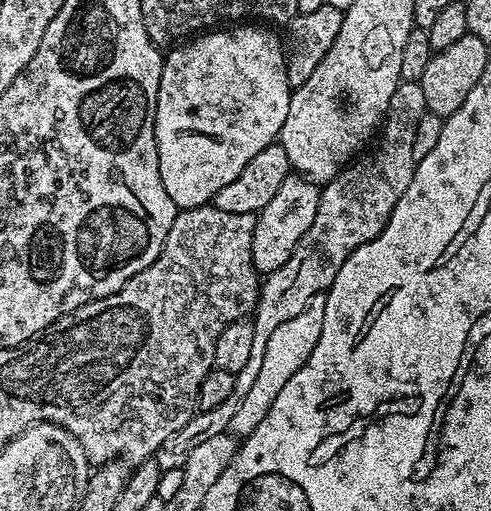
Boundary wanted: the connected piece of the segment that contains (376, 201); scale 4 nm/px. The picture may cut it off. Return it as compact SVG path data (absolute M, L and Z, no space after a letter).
M401 81L394 95L390 95L390 107L384 113L384 120L378 130L376 149L369 148L361 152L355 160L341 169L337 177L331 177L326 182L320 190L318 215L314 215L314 223L310 223L306 235L298 239L298 247L294 247L290 259L286 259L286 263L278 267L278 271L263 278L260 297L256 300L254 316L251 318L254 348L246 367L235 373L234 391L219 407L210 411L197 411L190 423L186 423L186 427L178 431L178 435L170 435L170 439L166 439L162 447L158 447L154 460L161 470L183 469L186 459L190 459L190 451L194 451L198 443L210 439L210 435L229 432L230 419L234 419L242 399L246 399L262 368L270 331L286 323L286 319L294 319L294 315L302 312L306 303L314 299L314 295L327 293L338 276L342 263L350 259L350 255L359 245L370 243L370 239L377 237L386 227L394 211L394 203L402 199L402 191L406 191L406 187L410 187L410 179L414 179L417 163L414 159L414 134L418 131L418 119L422 119L426 112L426 95L422 95L419 81Z

